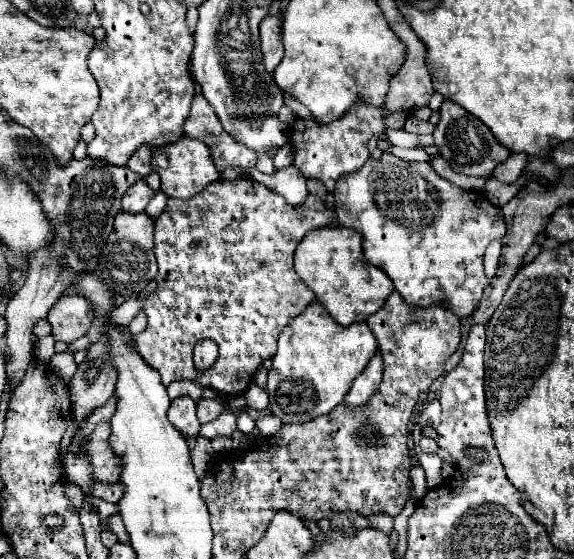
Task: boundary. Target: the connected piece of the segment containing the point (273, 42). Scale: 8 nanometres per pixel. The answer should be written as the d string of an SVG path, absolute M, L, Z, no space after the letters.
M266 16L260 24L260 44L264 66L272 74L282 60L282 22L278 16Z

